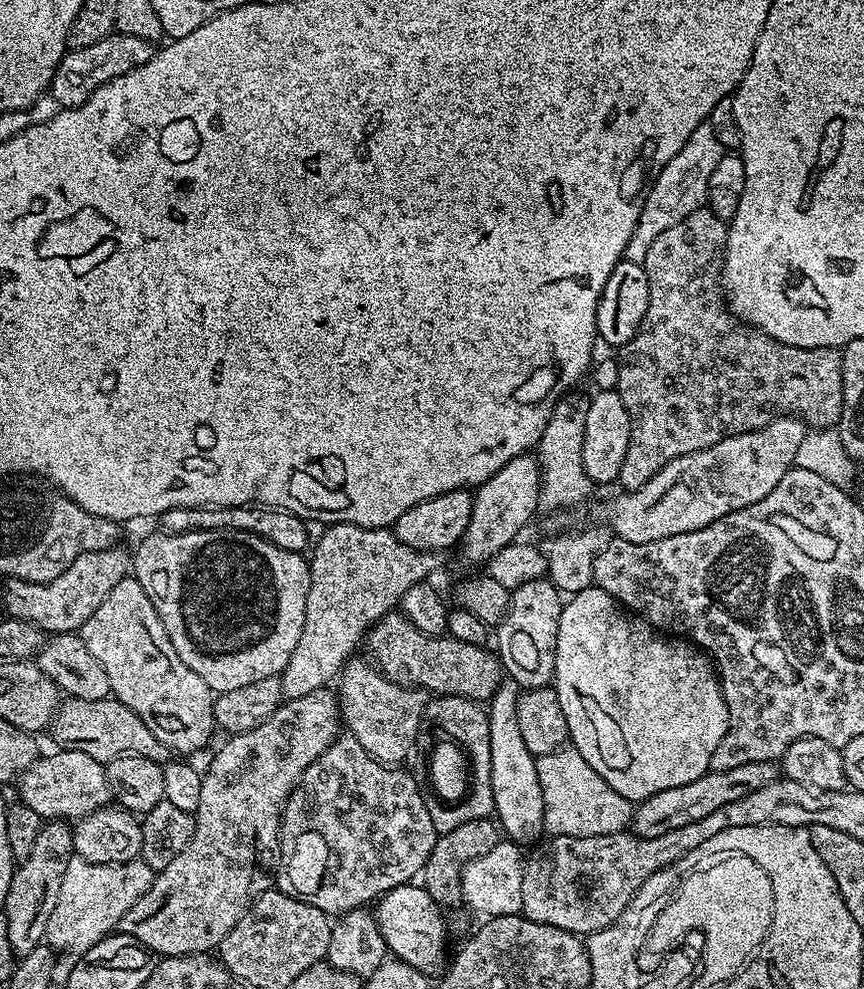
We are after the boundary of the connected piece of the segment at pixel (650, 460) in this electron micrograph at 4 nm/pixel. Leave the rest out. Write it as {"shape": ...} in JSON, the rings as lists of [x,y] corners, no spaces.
{"shape":[[[705,206],[694,210],[694,214],[682,218],[682,222],[678,222],[678,226],[670,226],[670,230],[662,230],[662,234],[658,234],[658,238],[654,238],[650,250],[647,251],[643,265],[646,270],[646,282],[650,286],[650,302],[646,306],[646,318],[642,318],[642,326],[638,330],[638,334],[634,334],[632,341],[619,349],[620,365],[616,368],[616,384],[614,384],[615,391],[619,392],[622,398],[622,406],[626,406],[626,414],[630,414],[630,446],[626,446],[626,459],[622,461],[622,470],[618,481],[619,487],[622,486],[621,489],[624,492],[633,492],[646,486],[646,482],[650,482],[650,478],[654,478],[654,474],[658,474],[658,470],[662,470],[662,466],[666,466],[674,458],[685,456],[691,452],[700,452],[704,448],[714,446],[725,436],[737,436],[765,428],[777,416],[795,414],[812,430],[835,428],[840,423],[840,415],[844,405],[842,402],[841,353],[834,348],[786,346],[782,342],[770,338],[765,332],[757,332],[756,329],[741,324],[728,311],[726,297],[722,291],[722,269],[727,237],[728,224]]]}

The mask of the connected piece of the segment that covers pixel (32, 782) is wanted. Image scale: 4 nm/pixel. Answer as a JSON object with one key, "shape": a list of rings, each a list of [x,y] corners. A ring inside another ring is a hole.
{"shape":[[[68,748],[67,750],[56,750],[49,760],[37,758],[25,772],[21,772],[18,777],[20,784],[19,803],[30,806],[34,814],[40,816],[44,822],[75,822],[82,816],[88,816],[94,810],[109,807],[113,799],[112,791],[108,785],[108,773],[105,765],[99,760],[90,758],[90,754],[80,752],[77,748]]]}

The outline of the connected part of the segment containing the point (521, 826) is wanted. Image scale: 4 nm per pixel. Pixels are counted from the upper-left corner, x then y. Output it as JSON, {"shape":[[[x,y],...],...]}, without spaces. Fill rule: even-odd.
{"shape":[[[503,675],[498,690],[488,702],[490,708],[486,711],[486,722],[490,726],[491,790],[494,792],[495,817],[507,839],[521,846],[528,846],[535,843],[534,840],[539,835],[543,835],[544,803],[535,756],[530,754],[522,734],[519,733],[517,699],[521,691],[518,682]]]}

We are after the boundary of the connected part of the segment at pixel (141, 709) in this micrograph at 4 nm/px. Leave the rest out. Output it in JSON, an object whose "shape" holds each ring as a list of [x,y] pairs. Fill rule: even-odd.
{"shape":[[[129,578],[118,582],[106,602],[86,618],[79,630],[86,650],[102,662],[106,678],[110,678],[110,693],[118,702],[122,702],[150,729],[150,734],[158,738],[170,750],[176,748],[204,748],[212,740],[212,732],[217,731],[214,718],[214,693],[212,689],[178,658],[174,642],[158,618],[154,602],[142,590],[136,579]]]}

